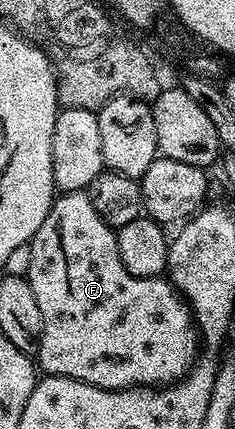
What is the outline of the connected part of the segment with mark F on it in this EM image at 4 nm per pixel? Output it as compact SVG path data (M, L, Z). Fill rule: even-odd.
M66 190L54 197L53 206L47 212L47 220L43 220L43 224L39 224L39 232L35 232L29 247L31 248L31 268L27 277L31 284L31 292L35 292L35 301L39 303L39 313L43 316L43 332L41 333L41 343L37 345L35 351L35 362L46 375L55 378L74 378L108 390L132 390L138 386L160 388L180 382L183 375L197 361L199 335L197 323L193 320L193 311L189 309L188 302L181 297L178 290L173 289L173 284L168 277L140 278L131 276L131 272L127 272L127 268L123 268L123 260L119 260L119 244L114 227L106 224L103 216L99 216L99 212L95 212L85 190Z

